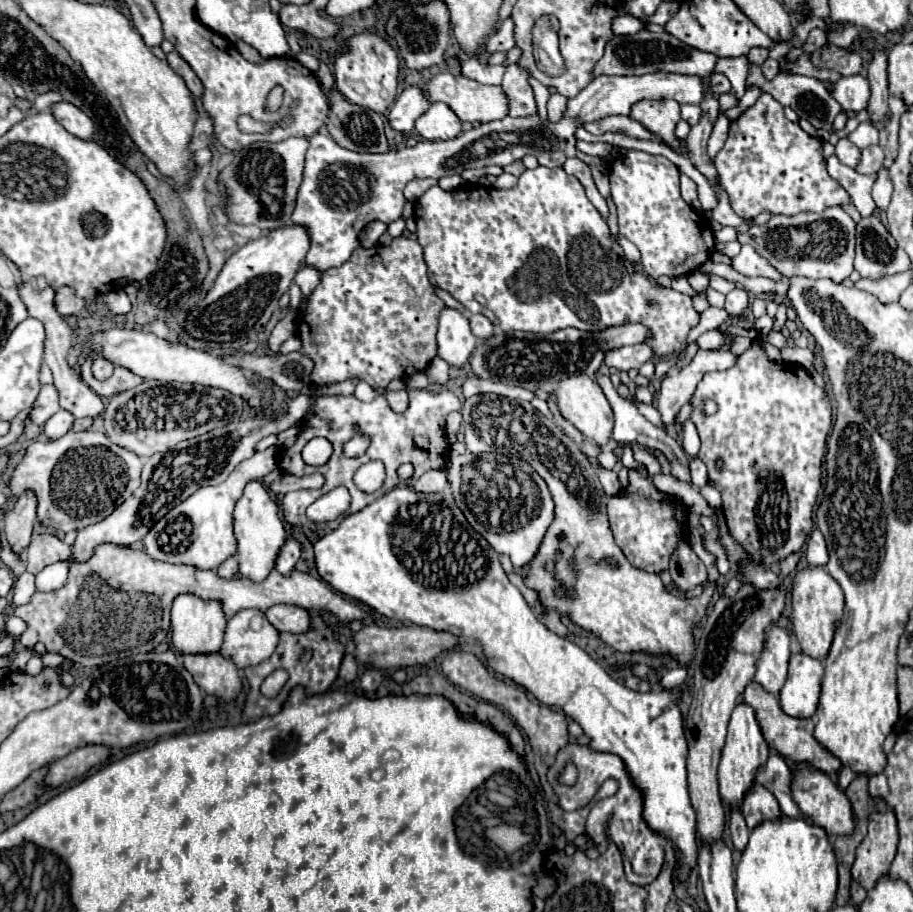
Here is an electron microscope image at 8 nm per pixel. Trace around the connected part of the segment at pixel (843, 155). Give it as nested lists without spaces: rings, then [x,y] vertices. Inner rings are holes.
[[[841,138],[841,140],[837,142],[835,154],[837,154],[837,158],[839,158],[845,166],[851,166],[851,168],[855,168],[855,166],[861,162],[861,150],[859,150],[853,142],[849,142],[847,138]]]

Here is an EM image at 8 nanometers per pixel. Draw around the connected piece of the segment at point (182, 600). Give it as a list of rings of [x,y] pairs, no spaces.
[[[179,594],[171,606],[171,628],[173,628],[173,646],[179,654],[205,654],[217,652],[223,642],[223,632],[227,626],[225,612],[219,600],[203,600],[195,594]]]

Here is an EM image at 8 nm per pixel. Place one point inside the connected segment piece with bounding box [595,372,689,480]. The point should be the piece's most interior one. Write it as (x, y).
(630, 426)

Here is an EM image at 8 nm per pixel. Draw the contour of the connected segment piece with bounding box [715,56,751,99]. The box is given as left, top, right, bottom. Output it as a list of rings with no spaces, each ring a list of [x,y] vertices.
[[[739,56],[739,58],[719,58],[715,72],[723,72],[731,80],[733,90],[737,92],[737,96],[741,99],[743,92],[745,92],[749,68],[751,68],[751,64],[749,64],[747,56]]]

